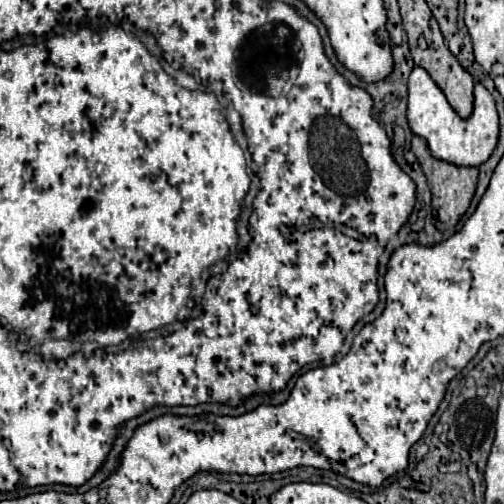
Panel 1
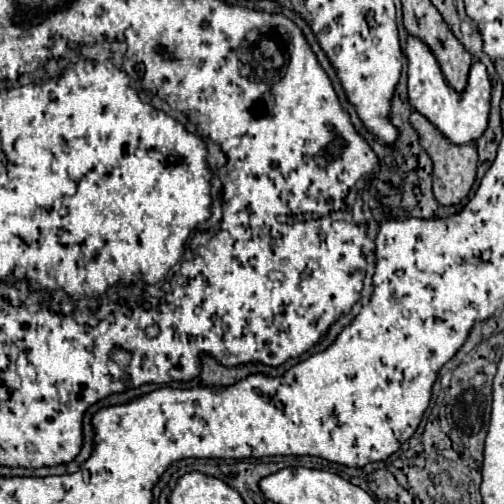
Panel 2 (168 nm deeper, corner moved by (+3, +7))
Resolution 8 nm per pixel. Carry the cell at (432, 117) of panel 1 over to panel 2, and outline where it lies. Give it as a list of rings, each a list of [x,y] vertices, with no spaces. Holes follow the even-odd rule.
[[[408,36],[404,52],[408,58],[408,98],[412,108],[424,112],[424,116],[428,116],[428,120],[432,120],[432,124],[436,124],[436,128],[440,128],[440,132],[444,132],[444,136],[448,136],[454,144],[478,140],[488,126],[490,112],[490,78],[486,66],[482,62],[474,62],[466,88],[462,92],[456,92],[444,80],[440,64],[426,42],[416,36]]]

